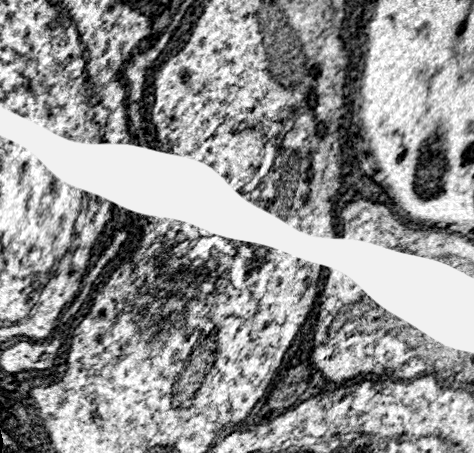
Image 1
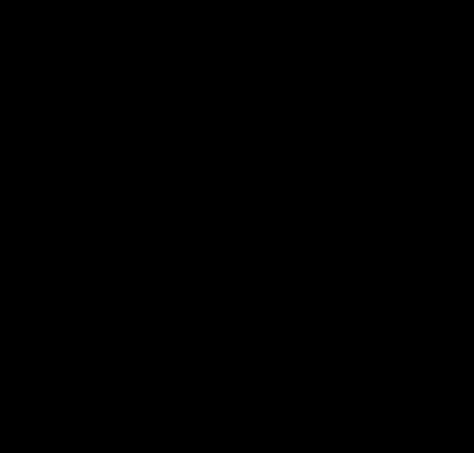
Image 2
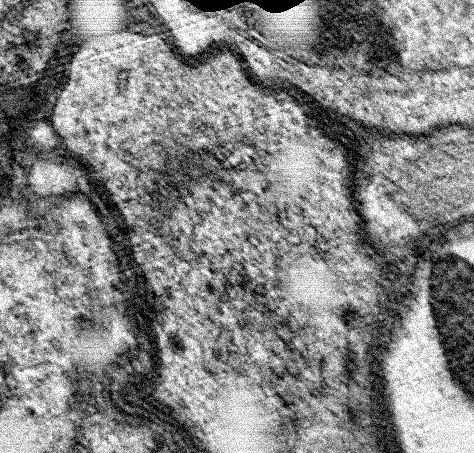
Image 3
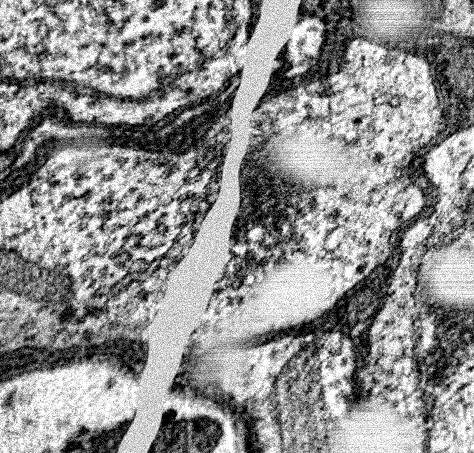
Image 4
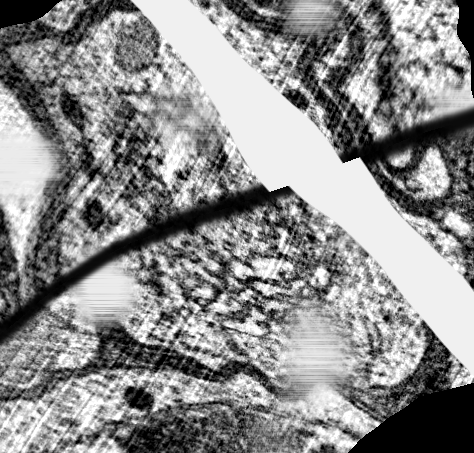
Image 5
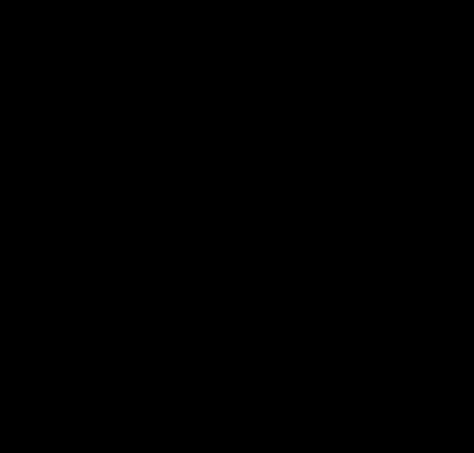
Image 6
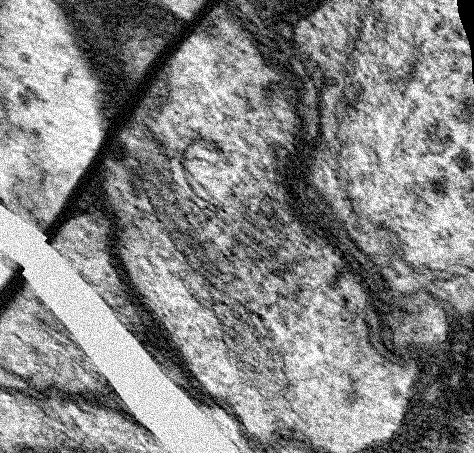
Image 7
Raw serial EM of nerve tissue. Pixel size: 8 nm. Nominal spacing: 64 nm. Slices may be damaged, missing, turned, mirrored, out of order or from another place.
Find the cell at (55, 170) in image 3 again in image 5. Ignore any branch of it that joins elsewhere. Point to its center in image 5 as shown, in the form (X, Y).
(434, 181)

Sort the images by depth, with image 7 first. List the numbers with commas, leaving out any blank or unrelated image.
7, 1, 4, 3, 5

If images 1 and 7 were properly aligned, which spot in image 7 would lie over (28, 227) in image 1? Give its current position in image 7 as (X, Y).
(391, 179)

